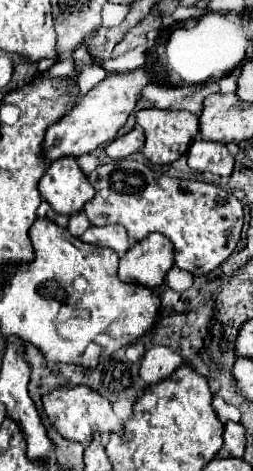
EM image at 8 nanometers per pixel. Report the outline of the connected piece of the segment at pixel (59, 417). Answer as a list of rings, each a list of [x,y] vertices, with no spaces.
[[[76,385],[70,389],[56,387],[54,391],[46,393],[42,401],[44,401],[44,409],[50,423],[58,429],[58,433],[64,439],[86,443],[92,439],[94,433],[118,433],[118,435],[122,433],[122,421],[114,415],[110,401],[104,399],[100,393],[92,391],[90,387],[84,387],[84,385]]]

